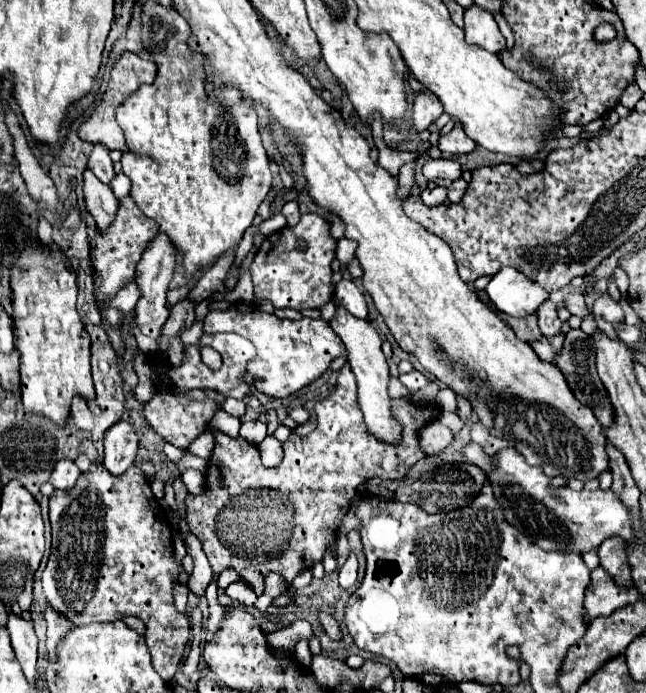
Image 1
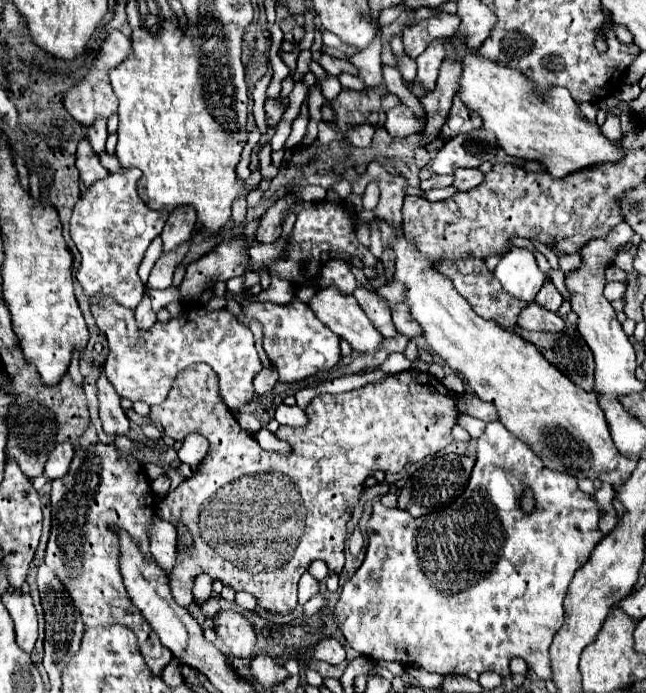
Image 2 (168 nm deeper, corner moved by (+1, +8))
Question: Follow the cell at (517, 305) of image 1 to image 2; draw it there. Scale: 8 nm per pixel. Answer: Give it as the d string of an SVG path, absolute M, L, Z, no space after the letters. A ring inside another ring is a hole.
M509 249L503 253L495 277L501 281L503 289L517 299L531 303L545 283L545 273L539 269L535 255L529 249Z

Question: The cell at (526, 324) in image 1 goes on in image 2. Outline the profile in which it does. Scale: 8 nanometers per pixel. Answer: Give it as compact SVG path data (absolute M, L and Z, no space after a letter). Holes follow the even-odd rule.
M461 259L461 261L433 261L433 267L439 269L439 273L443 273L447 279L453 281L455 289L469 301L469 305L483 319L493 319L503 329L511 329L517 323L517 315L527 305L525 301L521 301L517 297L509 297L509 293L505 293L505 289L501 289L497 277L493 275L493 271L487 269L485 261L469 261L469 259Z

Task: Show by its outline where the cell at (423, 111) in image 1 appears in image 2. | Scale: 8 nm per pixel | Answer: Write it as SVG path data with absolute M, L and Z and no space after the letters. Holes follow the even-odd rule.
M435 39L415 61L417 61L417 79L421 83L421 87L431 93L433 87L435 87L435 81L437 81L437 73L439 73L439 67L445 59L445 45L441 45L443 39Z

